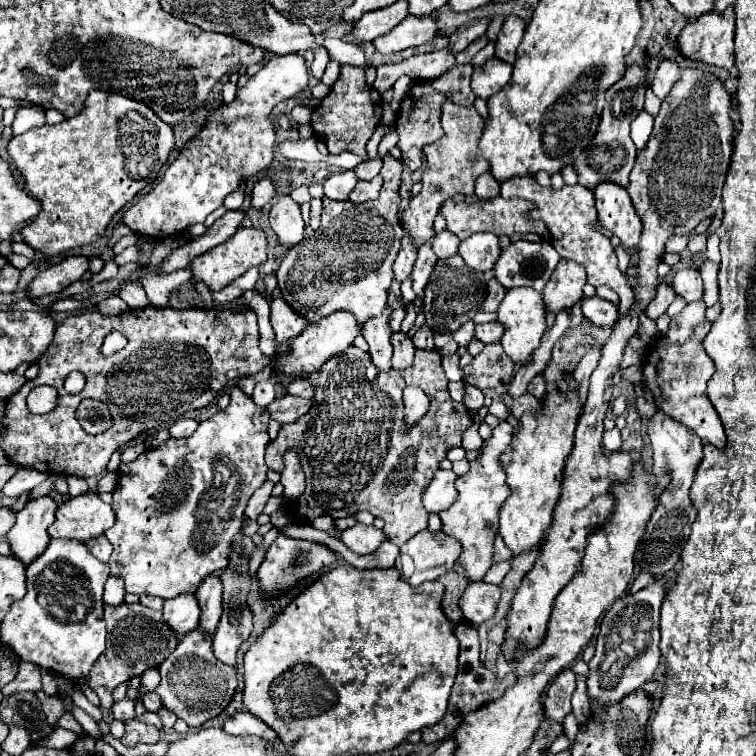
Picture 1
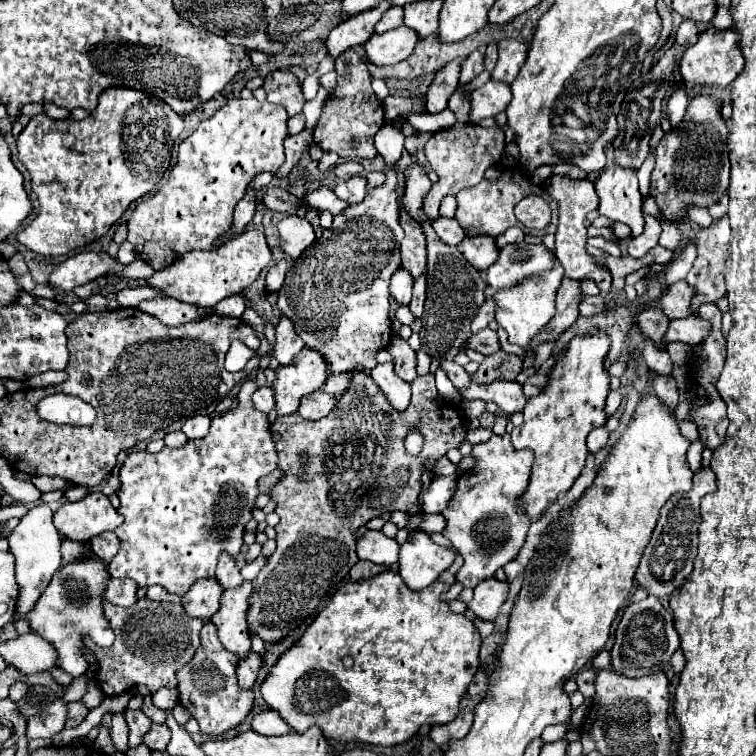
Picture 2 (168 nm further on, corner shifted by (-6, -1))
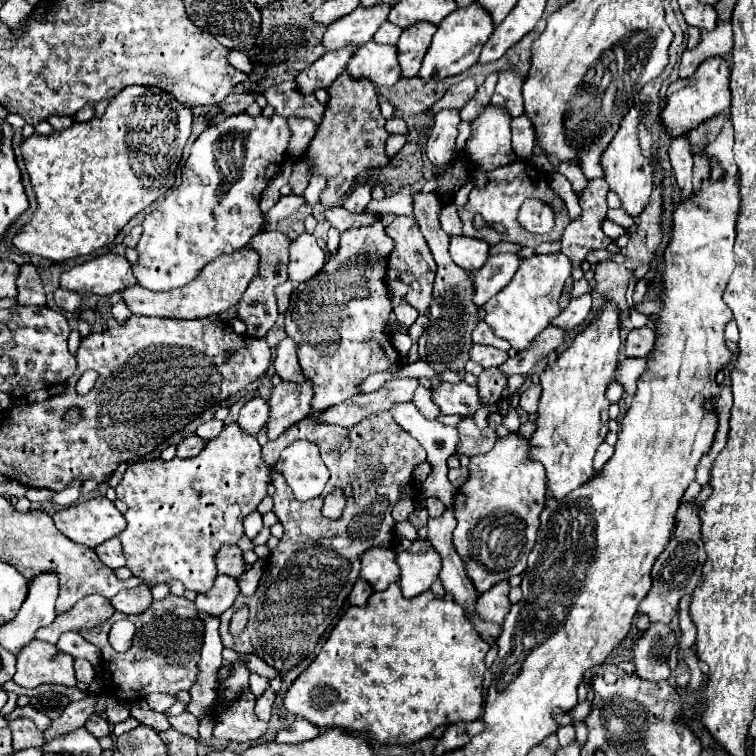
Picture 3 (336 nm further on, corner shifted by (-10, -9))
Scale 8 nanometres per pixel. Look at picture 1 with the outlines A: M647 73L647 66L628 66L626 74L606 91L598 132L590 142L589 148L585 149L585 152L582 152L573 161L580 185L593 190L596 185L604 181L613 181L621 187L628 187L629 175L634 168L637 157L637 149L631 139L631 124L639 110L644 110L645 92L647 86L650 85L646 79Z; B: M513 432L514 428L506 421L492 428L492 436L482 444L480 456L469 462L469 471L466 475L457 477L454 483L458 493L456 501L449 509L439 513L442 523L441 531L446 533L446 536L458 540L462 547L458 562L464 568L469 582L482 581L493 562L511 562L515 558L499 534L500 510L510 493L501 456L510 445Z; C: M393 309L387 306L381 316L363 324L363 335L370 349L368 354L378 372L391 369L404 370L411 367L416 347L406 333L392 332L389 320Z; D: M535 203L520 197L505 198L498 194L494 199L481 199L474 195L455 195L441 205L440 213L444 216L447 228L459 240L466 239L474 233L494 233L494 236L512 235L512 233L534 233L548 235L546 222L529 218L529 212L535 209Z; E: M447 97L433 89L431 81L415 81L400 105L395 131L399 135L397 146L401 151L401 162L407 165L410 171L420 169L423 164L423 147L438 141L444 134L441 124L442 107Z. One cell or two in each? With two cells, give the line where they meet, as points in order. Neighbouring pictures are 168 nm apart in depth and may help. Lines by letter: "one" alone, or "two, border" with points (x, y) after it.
A: one
B: two, border (498, 533), (493, 543), (493, 561)
C: two, border (393, 332), (389, 336), (392, 349), (390, 362), (393, 368)
D: one
E: one

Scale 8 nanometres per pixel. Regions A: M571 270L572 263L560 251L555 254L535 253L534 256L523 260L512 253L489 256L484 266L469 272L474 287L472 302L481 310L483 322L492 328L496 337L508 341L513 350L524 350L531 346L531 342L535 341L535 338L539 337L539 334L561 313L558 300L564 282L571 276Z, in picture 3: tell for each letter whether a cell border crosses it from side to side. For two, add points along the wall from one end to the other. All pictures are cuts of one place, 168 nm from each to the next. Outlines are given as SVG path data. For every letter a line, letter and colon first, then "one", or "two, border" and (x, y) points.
A: two, border (522, 260), (509, 282), (482, 307), (481, 311)

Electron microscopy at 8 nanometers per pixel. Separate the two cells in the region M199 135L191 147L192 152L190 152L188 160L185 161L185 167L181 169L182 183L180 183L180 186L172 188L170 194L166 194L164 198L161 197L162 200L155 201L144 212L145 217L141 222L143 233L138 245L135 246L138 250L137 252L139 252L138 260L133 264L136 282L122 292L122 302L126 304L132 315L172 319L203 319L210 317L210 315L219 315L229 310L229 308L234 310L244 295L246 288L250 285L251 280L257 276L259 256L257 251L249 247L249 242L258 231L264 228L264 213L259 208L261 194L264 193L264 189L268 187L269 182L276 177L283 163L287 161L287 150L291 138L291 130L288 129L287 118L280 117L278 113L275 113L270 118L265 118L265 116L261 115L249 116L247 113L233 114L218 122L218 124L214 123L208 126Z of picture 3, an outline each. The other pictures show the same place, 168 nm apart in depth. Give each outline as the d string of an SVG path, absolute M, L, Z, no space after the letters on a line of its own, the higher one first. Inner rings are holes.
M239 113L226 117L226 119L218 122L218 124L214 123L208 126L206 130L199 135L200 136L196 138L194 145L191 147L192 152L190 152L188 160L185 161L185 167L181 169L182 183L180 183L180 186L172 188L170 194L166 194L164 198L161 197L162 200L155 201L155 203L144 212L145 217L141 222L143 233L138 245L135 246L138 250L137 252L139 252L139 256L136 263L133 264L133 273L137 284L148 290L167 291L185 286L187 282L194 280L208 263L216 261L216 258L223 257L224 254L232 254L237 250L245 248L245 246L249 246L251 238L255 237L255 234L264 228L264 213L262 213L259 208L260 197L261 194L264 193L264 189L268 187L269 182L276 177L283 163L287 161L287 150L290 143L291 130L288 129L287 118L280 117L278 113L275 113L270 118L265 118L265 116L261 115L249 116L247 113Z
M245 246L232 254L224 254L216 261L208 263L198 276L185 286L167 291L152 291L137 282L122 292L122 302L132 315L172 319L203 319L219 315L238 305L246 288L257 276L259 256L257 251Z

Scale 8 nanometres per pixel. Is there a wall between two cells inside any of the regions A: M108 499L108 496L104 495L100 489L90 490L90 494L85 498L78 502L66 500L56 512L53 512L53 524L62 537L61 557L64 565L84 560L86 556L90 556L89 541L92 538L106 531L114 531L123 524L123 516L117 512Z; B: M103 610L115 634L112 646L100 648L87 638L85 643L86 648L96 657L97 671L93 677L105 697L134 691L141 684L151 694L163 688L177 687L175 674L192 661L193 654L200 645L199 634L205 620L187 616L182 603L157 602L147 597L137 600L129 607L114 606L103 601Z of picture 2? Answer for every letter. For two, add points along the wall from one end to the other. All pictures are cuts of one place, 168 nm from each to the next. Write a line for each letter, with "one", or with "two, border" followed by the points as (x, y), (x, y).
A: two, border (62, 537), (75, 540), (88, 543)
B: one

